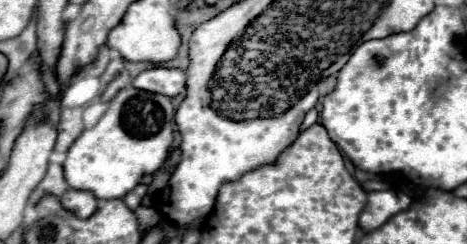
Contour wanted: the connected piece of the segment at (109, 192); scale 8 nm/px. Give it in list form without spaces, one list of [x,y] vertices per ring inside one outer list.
[[[135,87],[121,89],[108,103],[81,105],[81,121],[88,124],[88,129],[67,149],[67,159],[63,161],[65,181],[73,189],[91,191],[97,199],[121,199],[143,175],[155,173],[167,159],[173,141],[175,107],[169,97]]]

